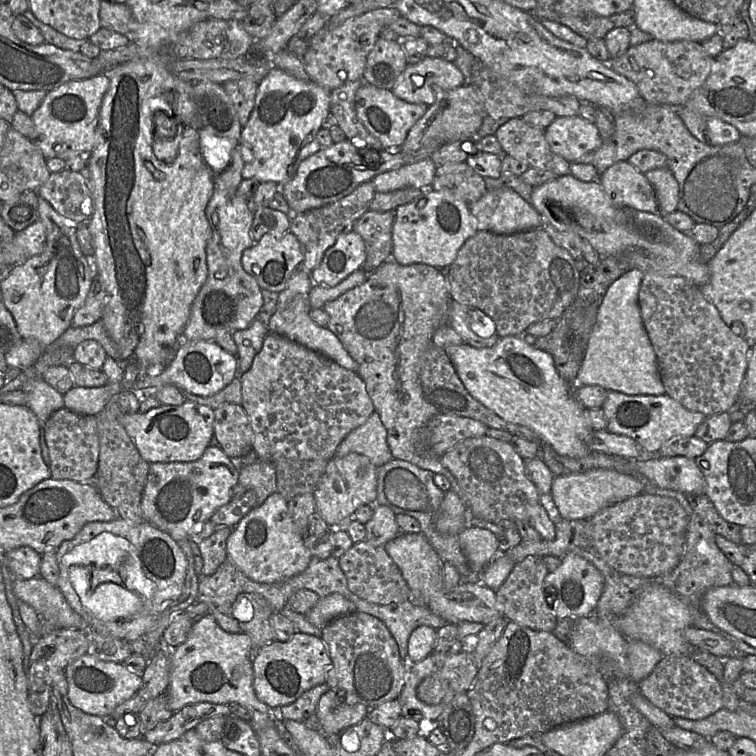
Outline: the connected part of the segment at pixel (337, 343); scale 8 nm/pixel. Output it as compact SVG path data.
M302 267L292 274L285 289L278 294L276 310L267 323L268 330L326 356L343 368L358 372L357 362L350 356L339 338L327 327L314 323L310 317L309 292L314 285L310 274Z

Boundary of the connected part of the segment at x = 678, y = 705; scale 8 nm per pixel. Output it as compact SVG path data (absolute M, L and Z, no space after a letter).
M664 656L653 671L639 683L640 693L671 717L704 719L723 707L722 683L690 656Z

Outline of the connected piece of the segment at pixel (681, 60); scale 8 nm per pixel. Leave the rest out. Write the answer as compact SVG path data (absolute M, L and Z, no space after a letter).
M653 38L630 46L621 56L611 58L609 66L633 81L642 98L651 104L683 106L702 86L713 70L715 58L706 54L701 42L679 40L666 42Z

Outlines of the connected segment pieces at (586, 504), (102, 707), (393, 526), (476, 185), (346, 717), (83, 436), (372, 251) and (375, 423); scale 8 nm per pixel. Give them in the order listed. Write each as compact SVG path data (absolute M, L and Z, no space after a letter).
M609 469L554 477L551 497L560 515L567 520L590 519L602 509L643 493L643 482L634 476Z
M87 653L65 668L68 682L68 697L76 708L83 712L109 717L115 708L130 699L142 686L142 677L122 663L102 661Z
M374 505L373 516L365 524L366 541L374 546L384 546L400 534L396 514L385 505Z
M452 162L437 166L431 189L450 190L468 205L479 200L487 192L484 178L466 162Z
M330 688L319 699L316 717L323 734L339 734L367 717L368 708L362 703L348 706L342 702L345 692Z
M63 407L48 418L43 431L49 450L50 478L94 483L99 459L96 415L81 415Z
M366 211L354 224L353 230L365 242L366 260L362 269L371 273L391 258L394 212Z
M376 411L344 438L337 447L335 456L343 457L349 453L368 457L378 468L393 458L387 443L387 430Z

